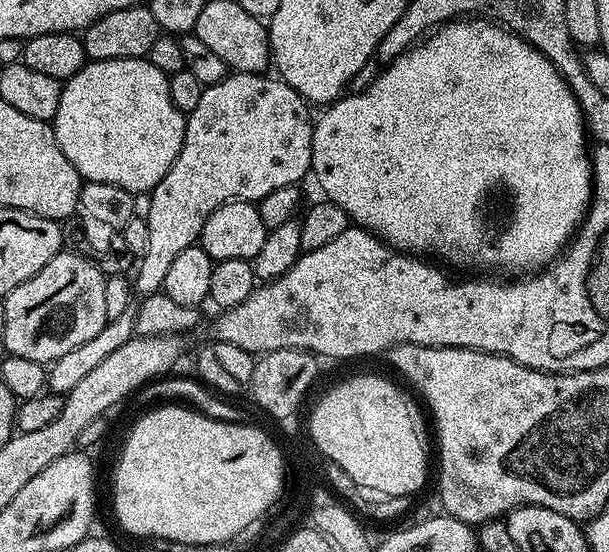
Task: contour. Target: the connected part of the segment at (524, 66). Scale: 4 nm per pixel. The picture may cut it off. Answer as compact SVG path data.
M462 17L442 22L438 27L441 28L437 32L434 30L426 34L394 63L388 64L385 72L381 76L378 74L368 89L346 94L328 104L321 116L316 116L313 124L312 178L317 178L325 194L322 196L328 202L339 205L350 221L398 251L442 259L437 261L450 263L453 267L502 267L505 271L517 271L513 273L536 273L569 246L593 198L593 165L587 147L585 151L587 128L581 106L553 62L502 24L485 17Z

